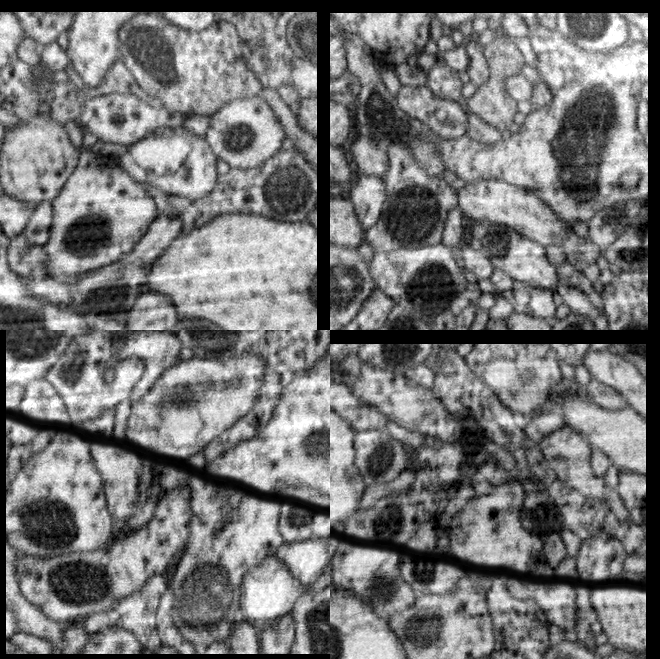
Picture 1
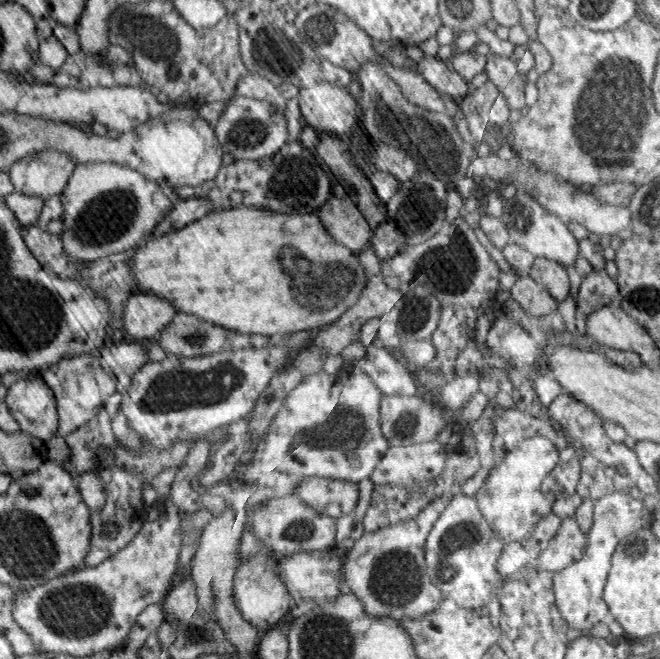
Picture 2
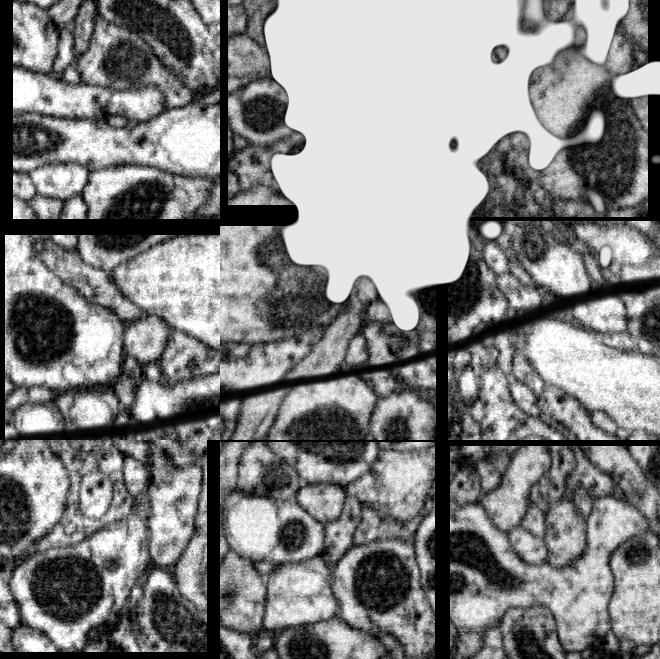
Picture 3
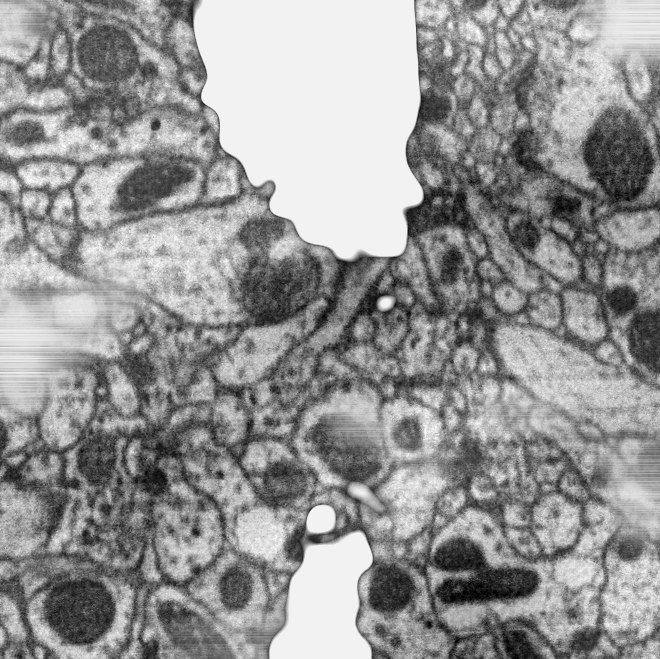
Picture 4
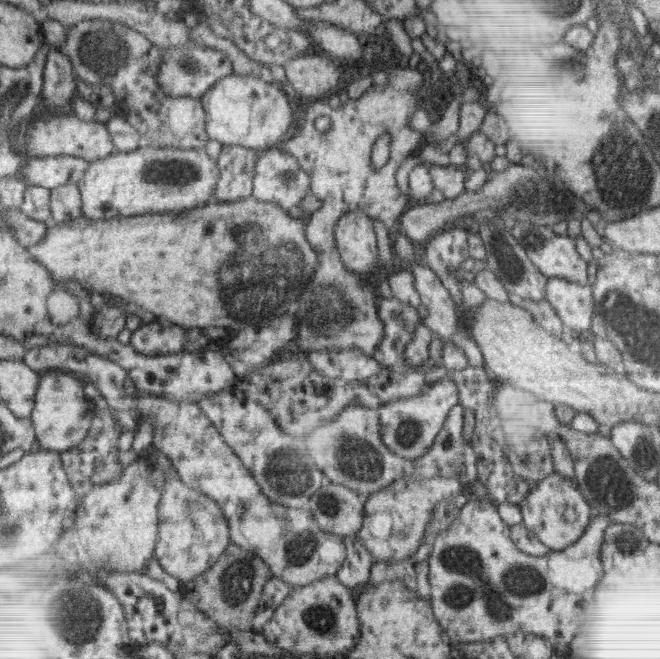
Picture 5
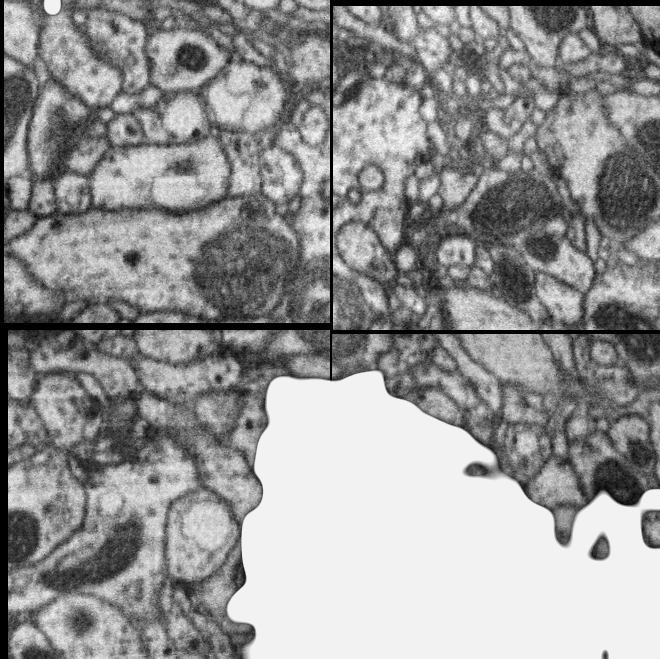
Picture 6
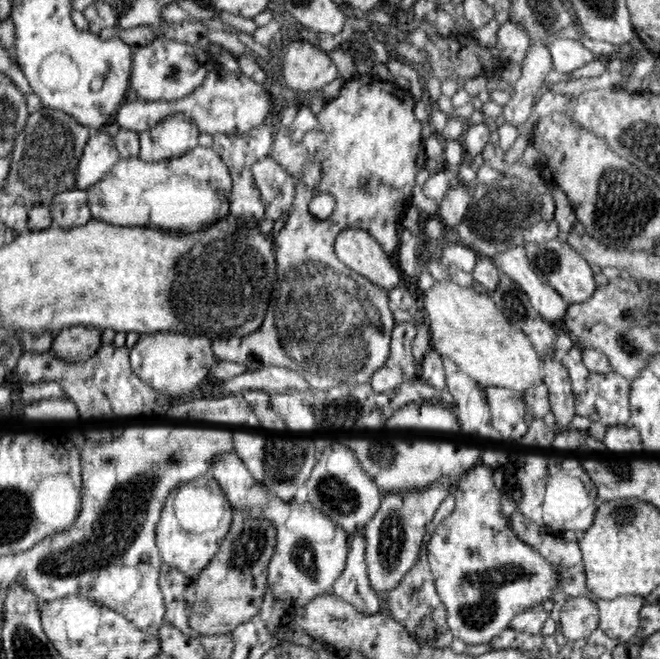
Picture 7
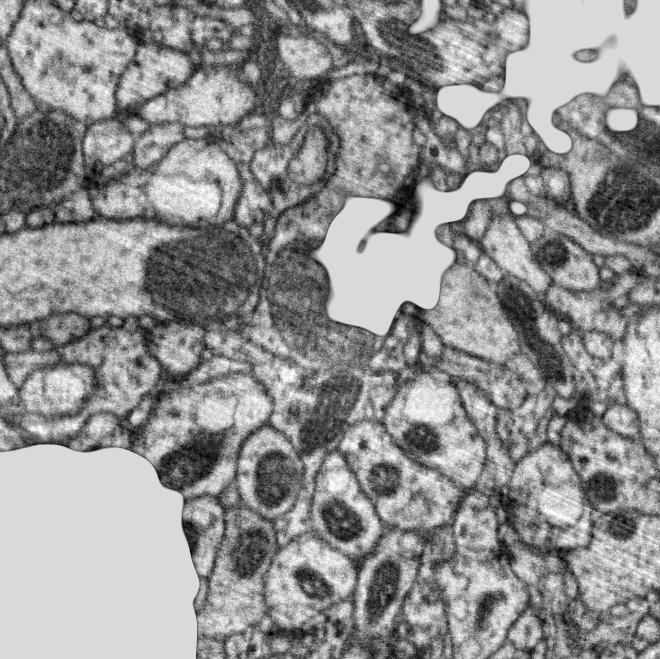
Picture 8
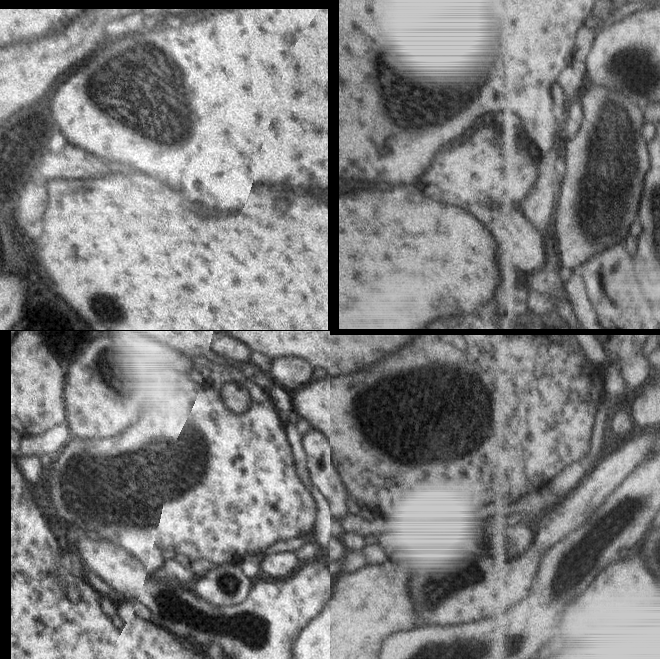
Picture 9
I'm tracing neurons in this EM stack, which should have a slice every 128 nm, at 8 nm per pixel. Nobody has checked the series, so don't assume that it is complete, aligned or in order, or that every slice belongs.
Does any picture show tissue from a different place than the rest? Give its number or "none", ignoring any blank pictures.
9

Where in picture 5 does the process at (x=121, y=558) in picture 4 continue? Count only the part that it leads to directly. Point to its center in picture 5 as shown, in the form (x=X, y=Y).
(x=94, y=462)

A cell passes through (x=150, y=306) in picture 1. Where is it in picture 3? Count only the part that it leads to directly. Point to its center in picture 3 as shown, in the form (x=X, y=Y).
(x=147, y=339)

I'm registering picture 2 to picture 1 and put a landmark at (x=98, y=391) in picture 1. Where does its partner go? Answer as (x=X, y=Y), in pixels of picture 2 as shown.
(x=91, y=390)

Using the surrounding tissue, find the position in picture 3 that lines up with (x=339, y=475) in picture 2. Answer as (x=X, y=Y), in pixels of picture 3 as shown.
(x=326, y=478)

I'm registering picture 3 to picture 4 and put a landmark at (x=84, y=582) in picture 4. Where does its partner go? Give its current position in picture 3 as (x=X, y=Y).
(x=68, y=563)

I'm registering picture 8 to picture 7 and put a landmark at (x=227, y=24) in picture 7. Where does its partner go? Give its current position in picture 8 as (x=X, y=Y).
(x=227, y=20)

